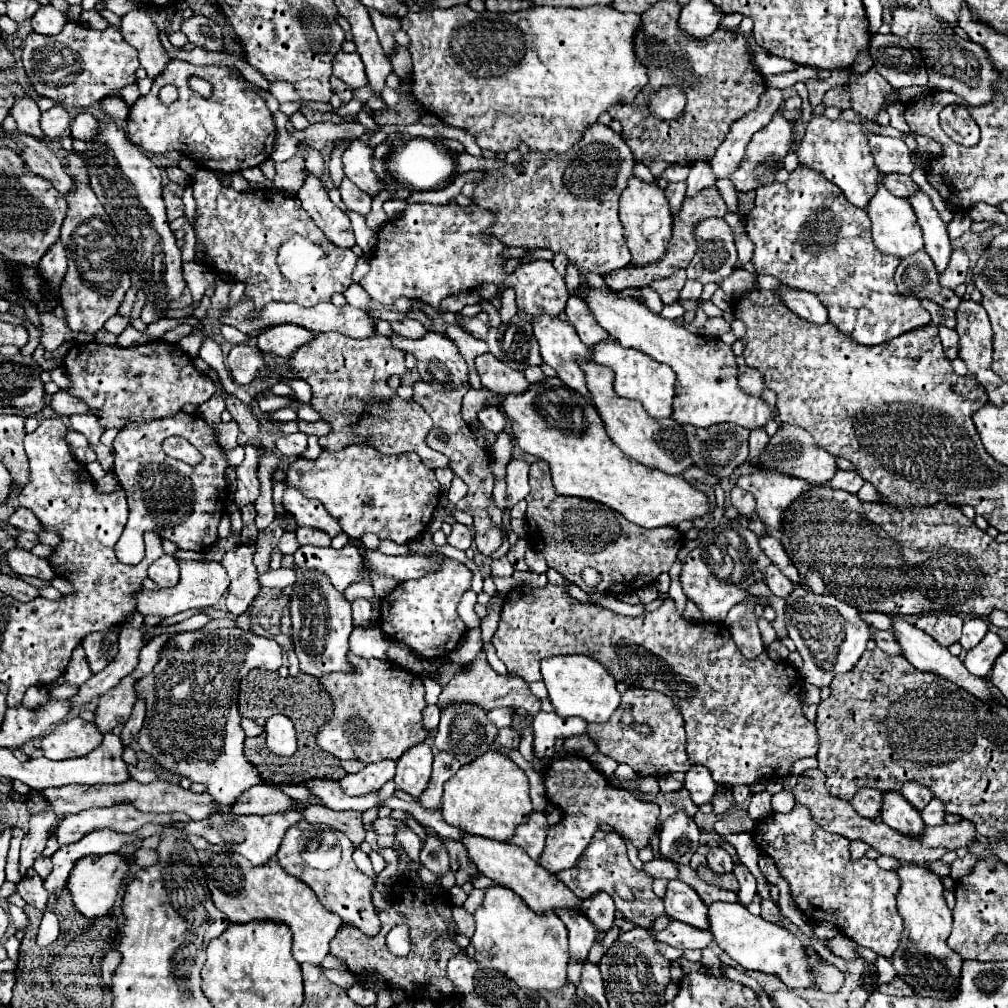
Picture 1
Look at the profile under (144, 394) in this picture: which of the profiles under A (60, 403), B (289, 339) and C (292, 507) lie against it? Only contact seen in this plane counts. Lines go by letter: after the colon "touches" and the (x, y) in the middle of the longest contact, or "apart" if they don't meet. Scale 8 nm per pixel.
A: touches (82, 400)
B: apart
C: apart

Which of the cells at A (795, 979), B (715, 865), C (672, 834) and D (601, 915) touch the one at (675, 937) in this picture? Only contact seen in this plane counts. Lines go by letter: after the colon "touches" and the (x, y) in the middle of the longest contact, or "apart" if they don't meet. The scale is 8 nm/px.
A: touches (711, 935)
B: apart
C: apart
D: apart

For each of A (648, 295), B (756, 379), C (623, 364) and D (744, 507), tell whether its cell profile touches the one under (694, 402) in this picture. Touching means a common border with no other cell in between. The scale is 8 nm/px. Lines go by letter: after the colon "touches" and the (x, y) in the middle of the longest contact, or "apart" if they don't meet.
A: touches (648, 307)
B: touches (742, 387)
C: touches (655, 361)
D: apart

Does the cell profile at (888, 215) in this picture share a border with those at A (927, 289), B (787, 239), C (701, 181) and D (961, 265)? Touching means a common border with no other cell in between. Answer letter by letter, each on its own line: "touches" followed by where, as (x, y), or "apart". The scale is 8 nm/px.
A: touches (911, 253)
B: touches (873, 238)
C: apart
D: apart

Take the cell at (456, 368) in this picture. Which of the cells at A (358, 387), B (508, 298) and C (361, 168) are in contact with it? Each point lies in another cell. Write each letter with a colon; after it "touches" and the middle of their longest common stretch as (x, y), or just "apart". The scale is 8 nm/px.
A: touches (394, 347)
B: apart
C: apart

